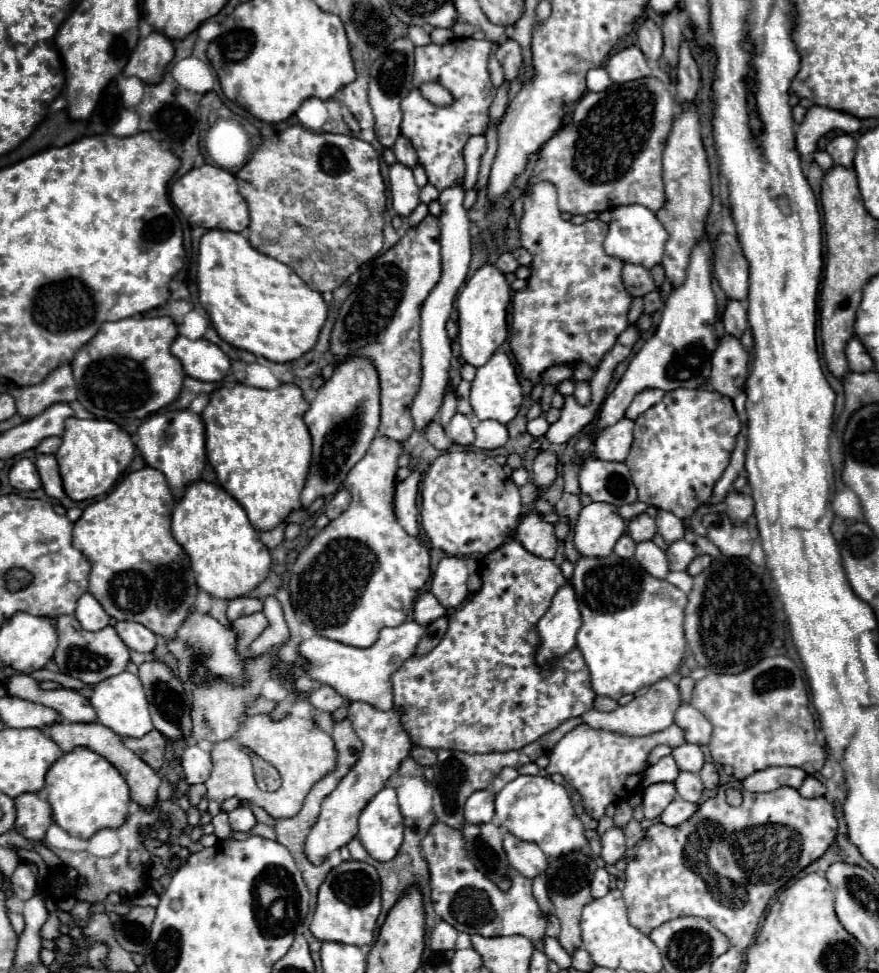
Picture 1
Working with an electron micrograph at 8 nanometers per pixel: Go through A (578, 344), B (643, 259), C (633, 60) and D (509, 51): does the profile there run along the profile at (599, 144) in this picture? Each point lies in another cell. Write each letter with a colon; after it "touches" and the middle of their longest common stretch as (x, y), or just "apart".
A: touches (553, 187)
B: touches (634, 204)
C: touches (632, 80)
D: apart

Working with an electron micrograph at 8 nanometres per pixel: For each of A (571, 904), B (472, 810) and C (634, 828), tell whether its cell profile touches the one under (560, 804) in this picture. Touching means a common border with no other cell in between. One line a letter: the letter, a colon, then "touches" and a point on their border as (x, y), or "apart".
A: touches (566, 853)
B: touches (494, 807)
C: apart

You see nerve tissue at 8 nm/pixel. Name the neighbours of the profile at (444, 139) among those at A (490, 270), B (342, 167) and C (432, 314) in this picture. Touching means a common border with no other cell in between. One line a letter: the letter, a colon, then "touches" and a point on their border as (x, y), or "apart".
A: apart
B: apart
C: touches (450, 187)

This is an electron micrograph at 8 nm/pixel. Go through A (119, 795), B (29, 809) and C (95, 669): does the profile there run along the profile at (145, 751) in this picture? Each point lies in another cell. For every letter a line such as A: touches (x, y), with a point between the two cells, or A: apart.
A: apart
B: apart
C: apart

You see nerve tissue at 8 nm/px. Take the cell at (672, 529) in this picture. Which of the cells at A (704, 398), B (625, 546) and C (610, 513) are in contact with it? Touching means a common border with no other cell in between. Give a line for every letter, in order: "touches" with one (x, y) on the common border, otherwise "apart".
A: touches (673, 514)
B: apart
C: apart

